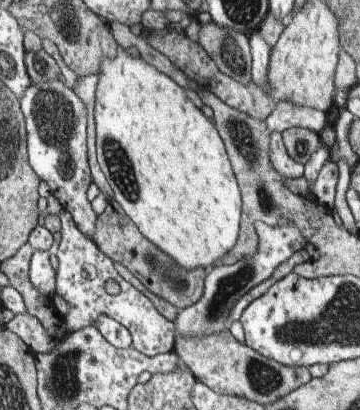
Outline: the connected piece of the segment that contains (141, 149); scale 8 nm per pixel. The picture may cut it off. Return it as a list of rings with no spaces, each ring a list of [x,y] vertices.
[[[120,48],[119,52],[113,57],[105,57],[101,64],[100,71],[97,73],[97,96],[95,96],[95,124],[97,124],[97,158],[101,164],[101,170],[113,190],[115,206],[121,207],[125,214],[137,225],[142,233],[153,244],[156,244],[163,252],[172,257],[173,262],[181,265],[185,270],[203,267],[207,270],[217,266],[220,260],[235,247],[240,229],[242,213],[242,198],[238,187],[235,173],[232,169],[223,140],[219,138],[215,126],[211,119],[207,120],[202,110],[187,97],[183,87],[175,83],[173,79],[159,69],[149,65],[141,56],[132,56],[126,49]]]

